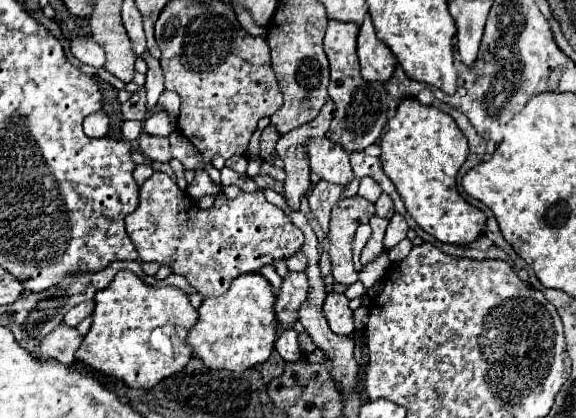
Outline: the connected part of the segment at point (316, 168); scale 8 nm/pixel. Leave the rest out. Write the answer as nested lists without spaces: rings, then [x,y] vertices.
[[[327,137],[311,139],[307,145],[311,171],[329,183],[347,185],[353,179],[353,171],[349,165],[349,153],[343,151],[337,143]]]

